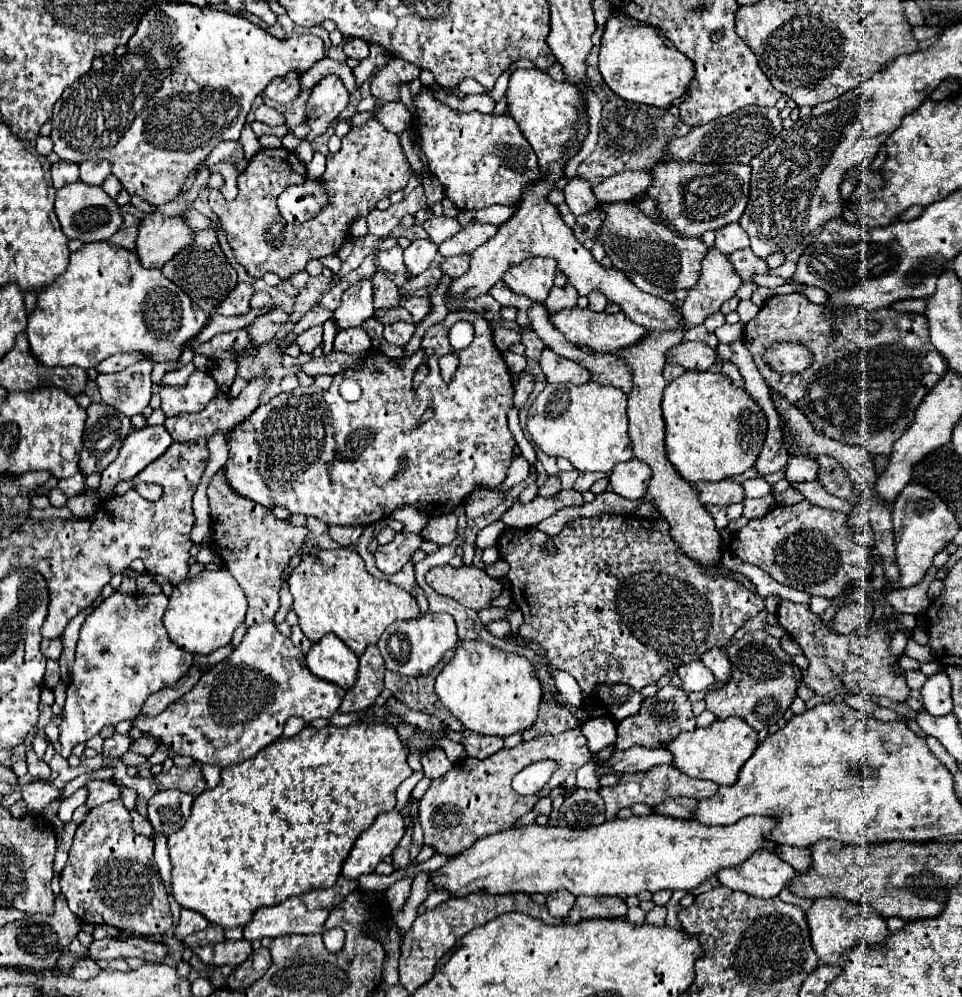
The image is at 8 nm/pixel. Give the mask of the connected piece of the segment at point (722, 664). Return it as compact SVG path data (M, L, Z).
M711 649L711 651L703 653L701 661L703 661L705 667L715 675L715 679L717 679L719 683L729 681L731 663L729 663L729 659L727 659L727 655L725 655L723 649Z

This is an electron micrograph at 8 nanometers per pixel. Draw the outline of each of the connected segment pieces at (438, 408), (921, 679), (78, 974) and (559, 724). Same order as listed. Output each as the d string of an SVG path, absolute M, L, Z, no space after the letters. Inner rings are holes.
M449 311L445 321L437 323L437 325L431 325L427 329L427 333L423 335L423 341L421 341L421 349L411 355L411 357L401 357L401 359L393 359L389 355L385 355L381 349L375 349L371 347L367 351L367 355L363 357L363 363L359 369L345 369L337 375L333 375L333 383L327 391L317 391L317 393L305 393L303 395L303 387L297 387L295 391L291 393L279 393L277 397L273 397L271 401L259 405L255 409L255 413L243 421L239 427L235 427L231 431L231 437L229 437L229 459L225 463L225 475L227 475L227 483L233 491L237 491L239 495L263 505L263 507L285 507L289 513L301 513L301 515L313 515L317 517L319 521L327 523L327 525L359 525L359 527L367 527L367 525L373 525L381 519L387 519L395 509L401 509L405 505L409 507L415 507L419 511L423 511L427 517L439 517L439 515L447 515L447 513L453 513L467 497L471 491L479 489L479 487L485 487L485 489L497 489L505 477L507 477L507 469L509 469L509 463L511 463L511 457L513 457L513 447L515 447L515 439L511 437L509 429L507 429L507 413L509 409L513 407L513 383L511 383L511 371L509 367L505 365L503 361L503 355L501 351L495 347L493 343L493 329L491 325L475 311ZM457 321L467 321L473 325L475 329L475 339L471 341L469 347L465 349L453 349L449 345L449 329L457 323ZM445 353L457 353L459 355L459 367L457 367L457 373L453 377L453 381L449 385L443 383L441 375L439 375L439 357L445 355ZM429 359L429 375L427 379L413 387L413 375L415 375L415 369L419 367L421 361L427 361ZM341 379L355 379L359 385L361 385L361 399L355 401L355 403L349 403L345 401L341 395L339 395L339 383ZM427 407L433 407L435 409L435 415L433 415L433 421L421 421L421 415L425 413Z
M915 669L915 671L905 671L903 675L905 675L905 681L907 681L909 689L921 689L923 683L925 683L925 679L927 679L919 669Z
M81 959L75 967L73 967L73 977L79 981L87 981L91 977L97 977L101 973L101 967L93 961L93 959Z
M541 701L539 717L535 719L535 725L531 725L531 729L523 731L523 739L527 741L543 733L557 735L575 727L579 727L579 723L577 719L573 719L573 713L567 705L561 705L555 701Z

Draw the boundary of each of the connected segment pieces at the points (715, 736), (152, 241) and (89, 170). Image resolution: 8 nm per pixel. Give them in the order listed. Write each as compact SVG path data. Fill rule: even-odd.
M741 717L715 721L713 725L691 733L681 733L667 749L673 753L673 765L689 777L709 779L717 785L733 785L739 779L739 771L757 747L757 731L751 729Z
M151 213L139 225L137 255L143 267L161 269L191 241L195 241L195 229L183 217Z
M83 161L79 169L81 169L81 179L85 183L101 185L105 177L111 173L111 163L109 161Z

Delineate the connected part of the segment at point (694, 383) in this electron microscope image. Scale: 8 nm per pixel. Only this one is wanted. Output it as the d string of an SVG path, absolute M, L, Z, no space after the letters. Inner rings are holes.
M687 369L681 377L671 381L663 391L663 419L667 431L667 457L679 475L689 483L721 481L745 473L755 463L767 433L767 417L753 397L745 389L735 387L727 375L713 371Z

